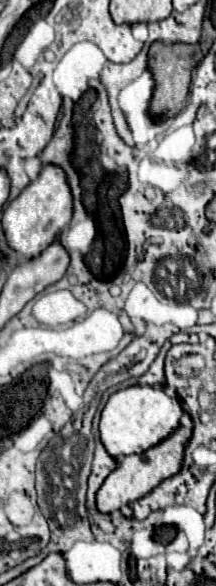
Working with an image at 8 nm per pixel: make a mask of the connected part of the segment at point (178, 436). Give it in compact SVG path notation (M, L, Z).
M179 426L165 440L155 444L147 452L123 456L117 462L117 468L105 478L103 486L97 490L97 510L103 514L119 510L123 504L135 502L137 498L143 498L145 494L149 494L149 490L153 490L153 486L157 486L157 484L161 484L167 476L177 474L177 470L181 470L183 450L185 450L185 444L189 442L189 438L191 438L191 428Z

